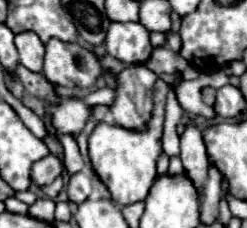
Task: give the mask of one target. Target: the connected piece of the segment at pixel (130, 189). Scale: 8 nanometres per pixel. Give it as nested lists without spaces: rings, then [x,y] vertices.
[[[158,78],[154,84],[152,118],[148,120],[144,130],[126,130],[116,124],[98,122],[88,138],[88,154],[92,168],[112,192],[112,200],[116,200],[120,206],[144,200],[156,178],[156,162],[162,154],[162,124],[164,124],[166,92],[168,92],[168,84]]]

